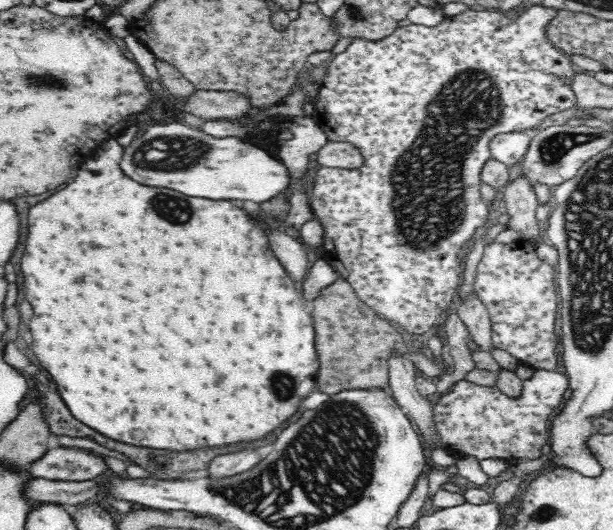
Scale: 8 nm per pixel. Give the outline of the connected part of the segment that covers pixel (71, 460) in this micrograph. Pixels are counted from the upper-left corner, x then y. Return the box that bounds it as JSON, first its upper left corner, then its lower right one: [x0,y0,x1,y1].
[32,447,110,481]

